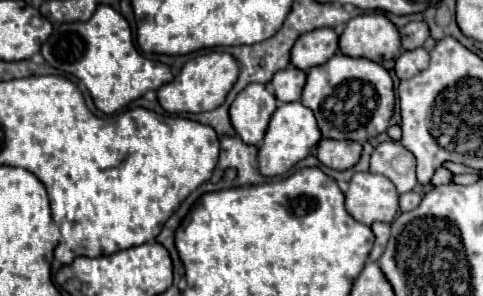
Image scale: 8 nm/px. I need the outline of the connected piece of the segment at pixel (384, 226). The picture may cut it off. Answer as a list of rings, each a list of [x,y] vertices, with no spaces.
[[[374,223],[372,231],[376,235],[376,243],[374,243],[374,249],[370,253],[370,261],[378,261],[380,255],[384,253],[384,245],[390,239],[390,225],[388,223]]]

